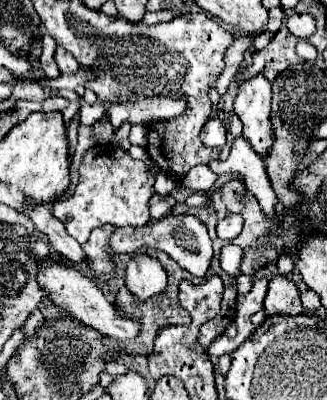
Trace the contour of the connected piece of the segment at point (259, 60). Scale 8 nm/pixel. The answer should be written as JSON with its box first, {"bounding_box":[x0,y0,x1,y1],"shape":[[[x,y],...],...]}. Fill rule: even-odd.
{"bounding_box":[239,25,301,83],"shape":[[[281,25],[281,29],[271,39],[271,43],[265,49],[253,53],[253,65],[241,73],[239,83],[259,73],[263,73],[263,77],[269,77],[269,81],[273,81],[285,69],[297,65],[301,59],[295,53],[295,45],[297,45],[297,37],[293,37],[289,29]]]}

